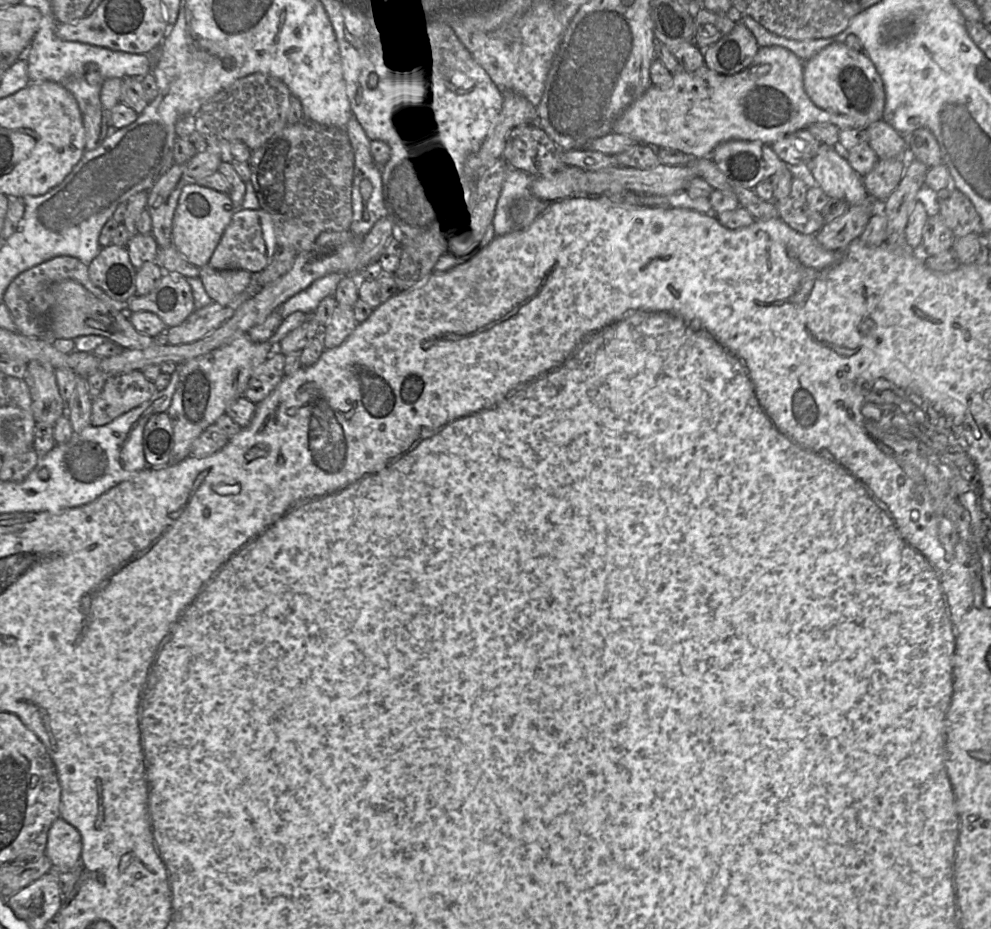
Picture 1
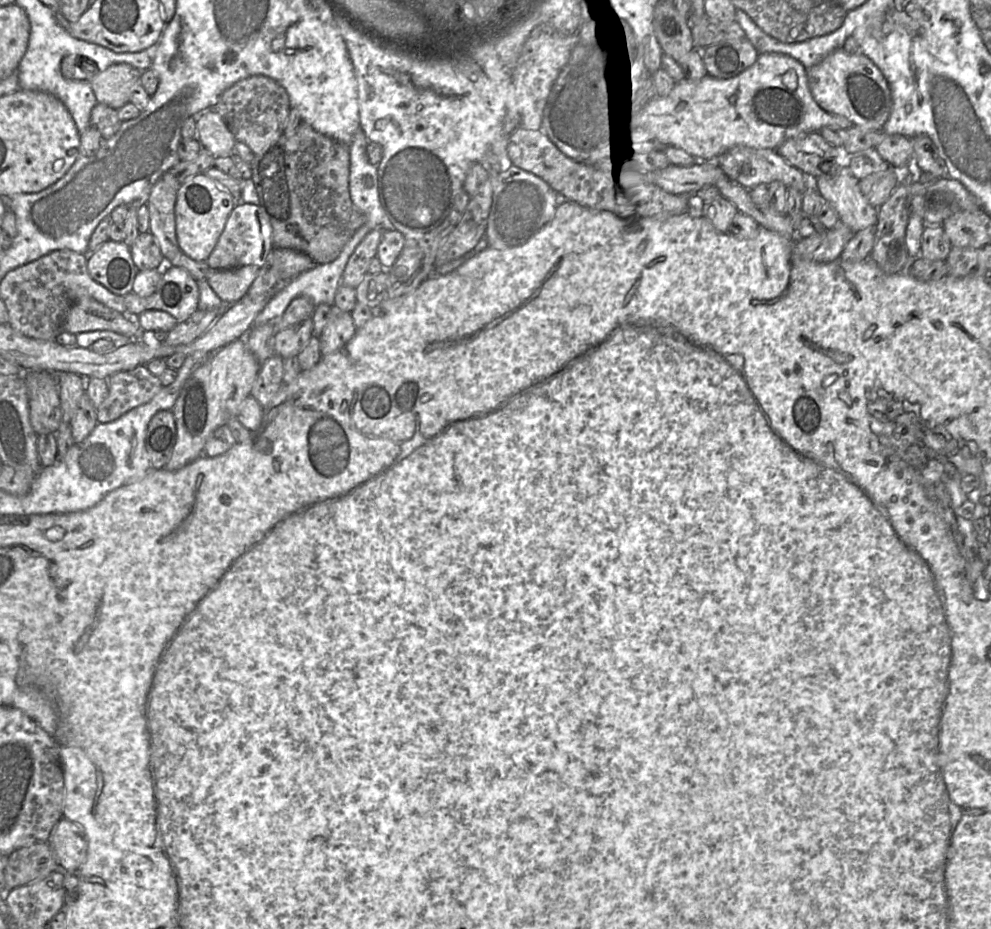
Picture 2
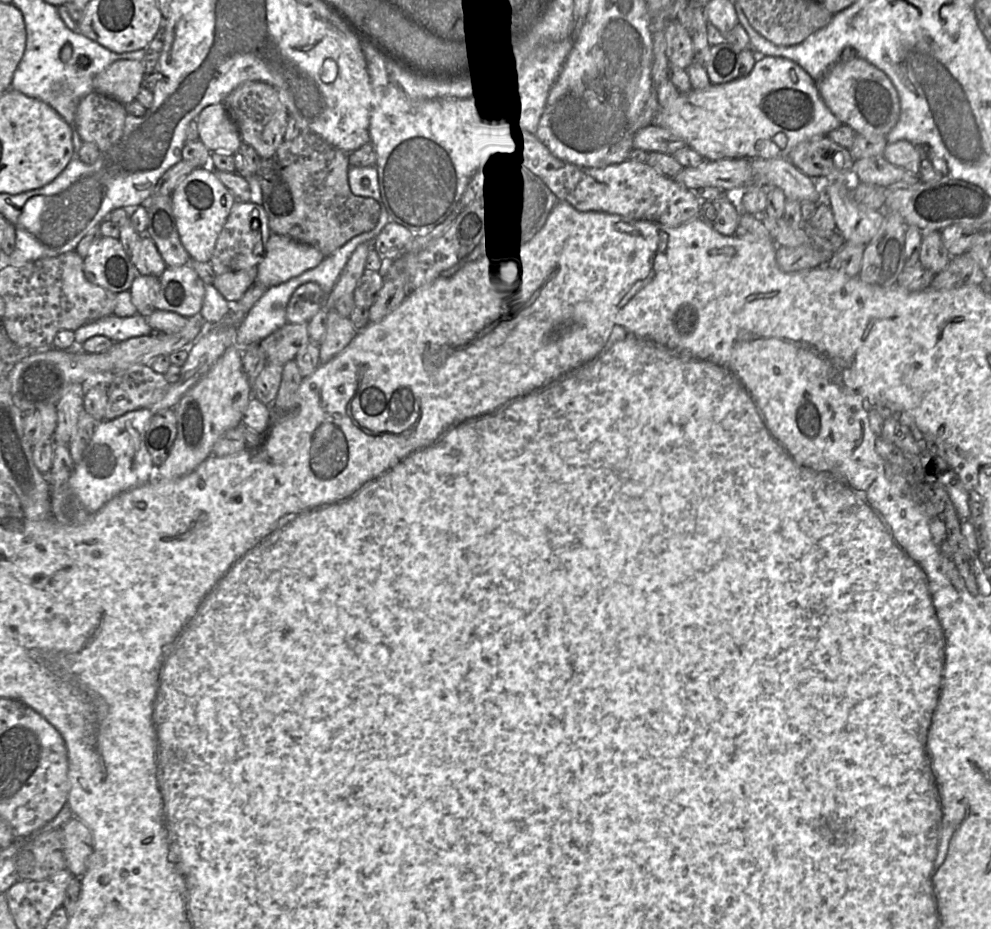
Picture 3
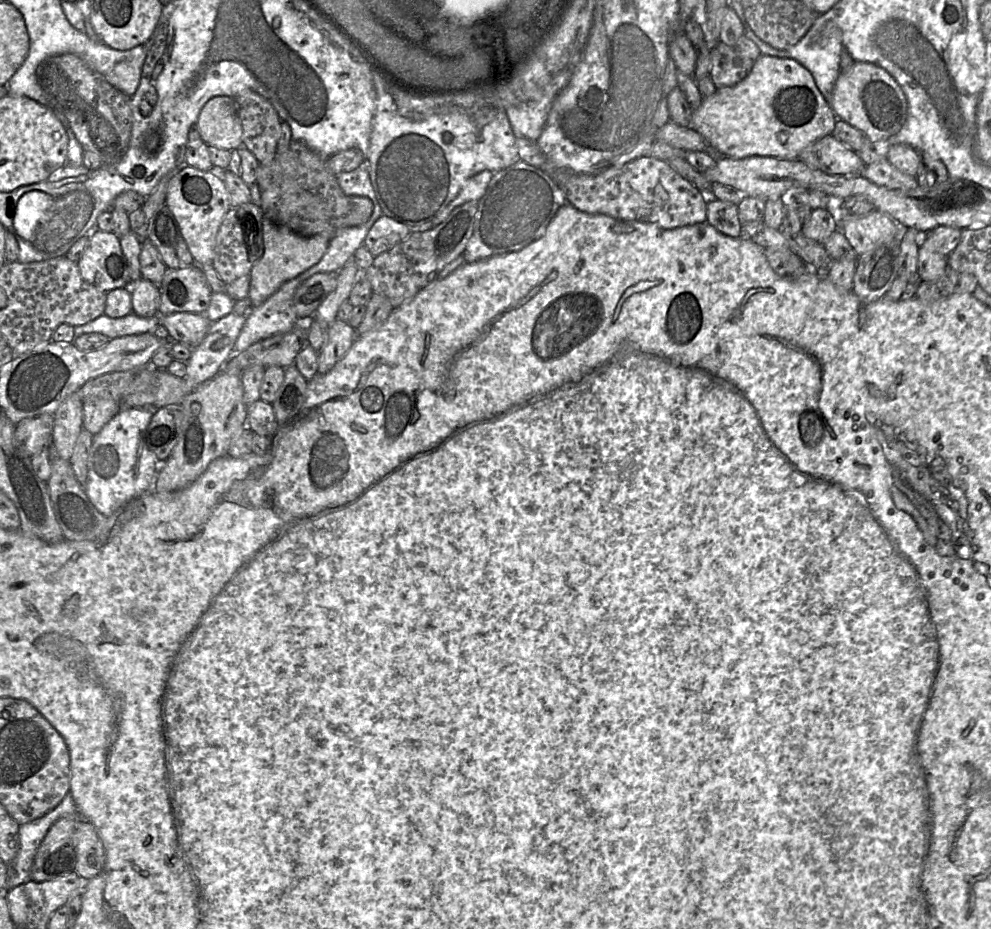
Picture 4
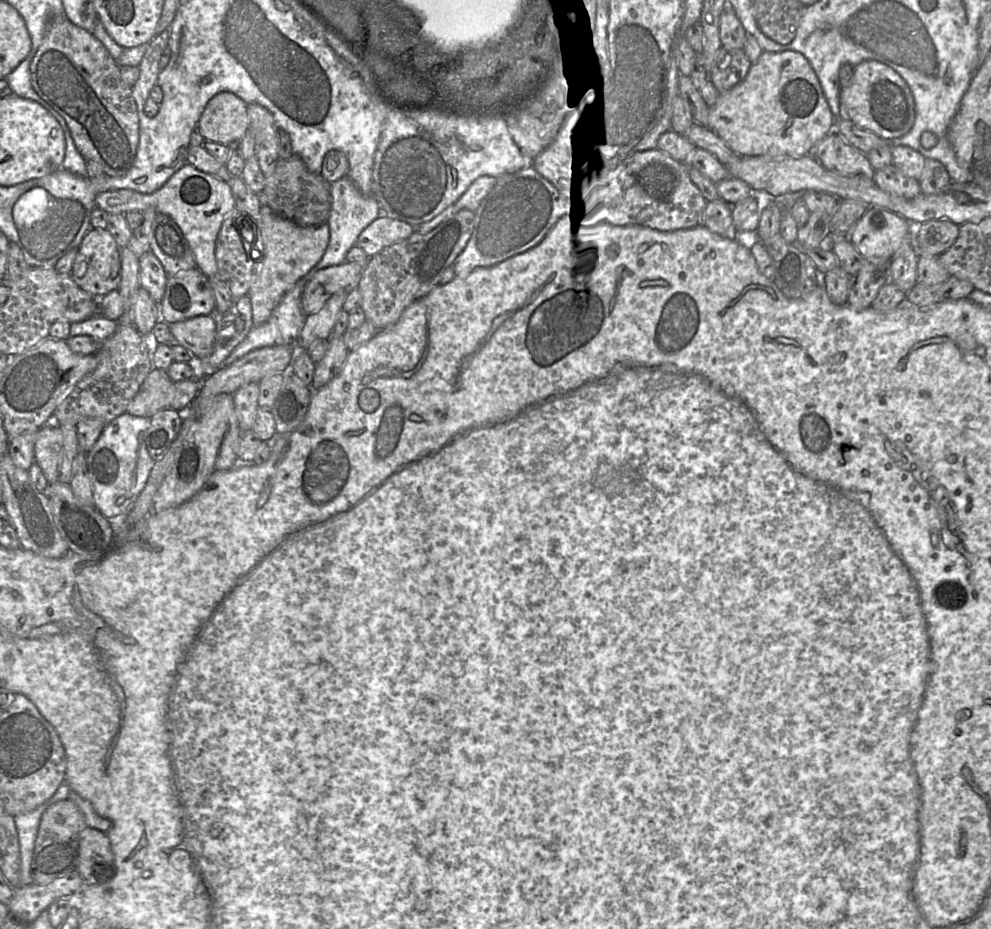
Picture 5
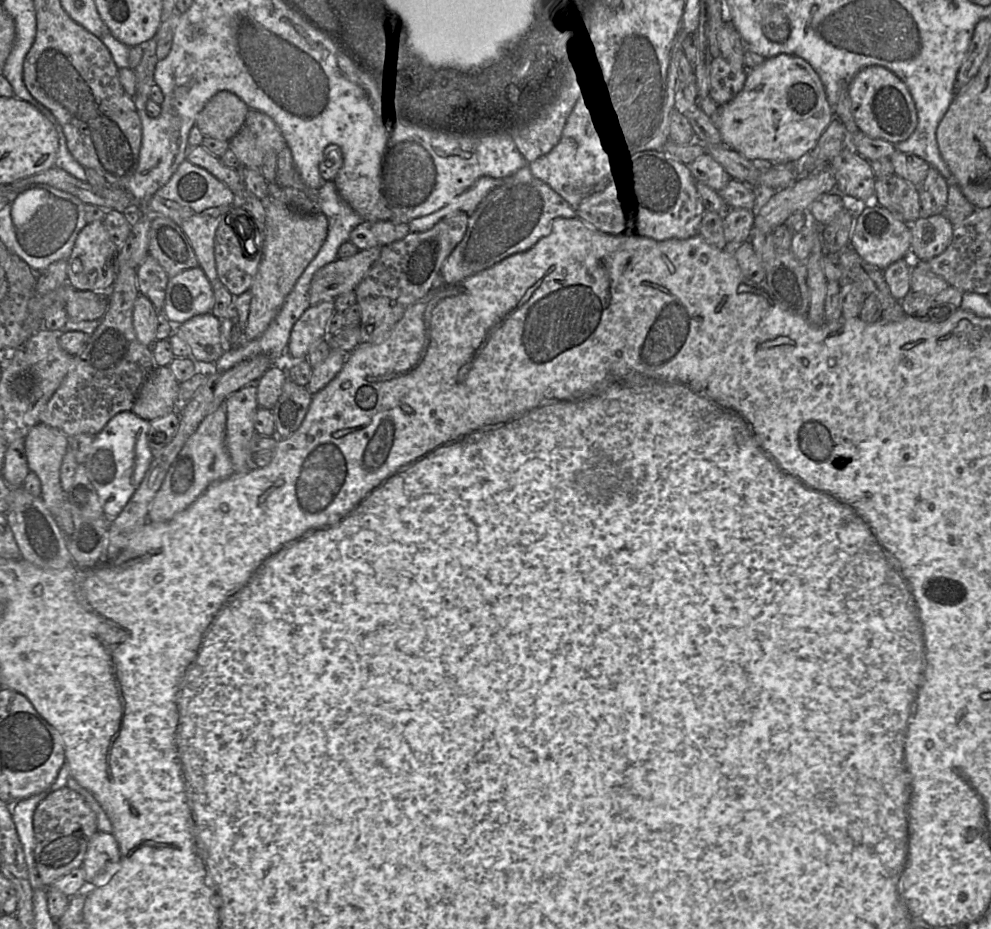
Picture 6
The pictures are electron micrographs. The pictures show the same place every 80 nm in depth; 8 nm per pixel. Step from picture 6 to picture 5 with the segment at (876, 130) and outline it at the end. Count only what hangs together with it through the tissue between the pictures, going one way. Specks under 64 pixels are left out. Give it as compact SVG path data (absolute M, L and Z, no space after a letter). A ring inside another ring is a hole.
M863 61L853 67L848 85L840 90L839 101L840 115L837 118L848 118L857 127L872 132L884 140L904 136L915 121L914 100L906 82L892 68L878 61Z

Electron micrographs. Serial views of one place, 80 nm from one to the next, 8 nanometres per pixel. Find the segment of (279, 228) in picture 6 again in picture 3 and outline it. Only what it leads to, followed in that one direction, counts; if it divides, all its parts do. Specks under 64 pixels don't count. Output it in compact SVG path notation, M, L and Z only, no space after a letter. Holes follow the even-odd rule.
M271 233L266 256L257 266L257 281L269 289L317 267L324 258L314 246Z

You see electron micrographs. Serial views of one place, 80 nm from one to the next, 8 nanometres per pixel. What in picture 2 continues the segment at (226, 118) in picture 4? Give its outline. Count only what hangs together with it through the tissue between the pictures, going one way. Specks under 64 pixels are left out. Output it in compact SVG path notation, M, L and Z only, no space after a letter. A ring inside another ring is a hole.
M213 109L200 113L196 119L197 139L203 149L214 158L225 157L232 152L236 140L224 119Z

